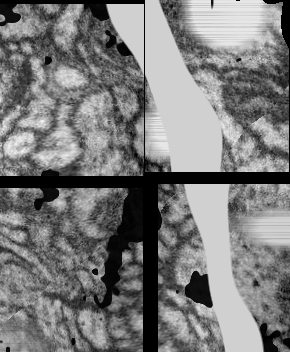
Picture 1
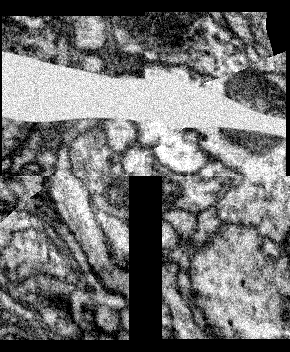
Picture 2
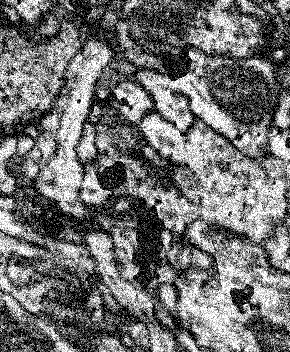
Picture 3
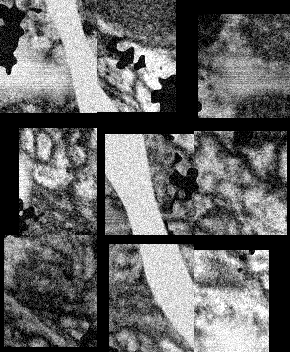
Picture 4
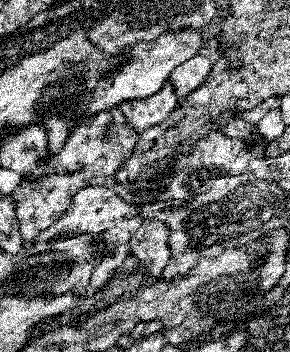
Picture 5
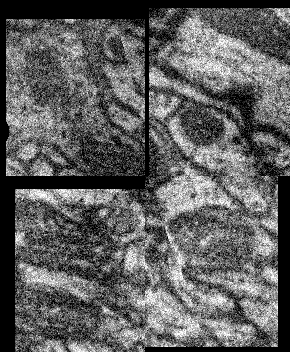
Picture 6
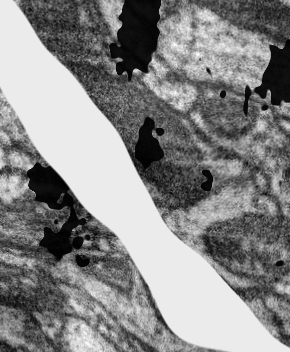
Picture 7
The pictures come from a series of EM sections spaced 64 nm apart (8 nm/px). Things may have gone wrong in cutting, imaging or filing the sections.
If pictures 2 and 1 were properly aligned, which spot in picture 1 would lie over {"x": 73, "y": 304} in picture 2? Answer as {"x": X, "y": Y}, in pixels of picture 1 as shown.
{"x": 66, "y": 307}

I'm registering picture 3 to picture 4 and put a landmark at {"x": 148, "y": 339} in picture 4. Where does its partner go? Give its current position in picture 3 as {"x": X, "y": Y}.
{"x": 162, "y": 337}

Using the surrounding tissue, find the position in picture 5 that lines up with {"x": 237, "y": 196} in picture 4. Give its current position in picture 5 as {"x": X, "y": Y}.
{"x": 78, "y": 180}

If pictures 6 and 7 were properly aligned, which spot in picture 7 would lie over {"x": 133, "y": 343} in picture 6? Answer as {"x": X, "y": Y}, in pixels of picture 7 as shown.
{"x": 97, "y": 323}

